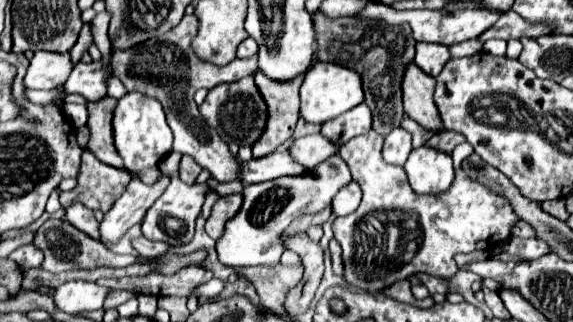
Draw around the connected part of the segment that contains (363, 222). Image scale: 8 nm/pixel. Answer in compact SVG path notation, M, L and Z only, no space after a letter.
M370 131L366 135L360 135L360 137L348 141L346 147L340 149L342 159L348 163L348 167L352 171L352 179L362 187L362 193L364 193L362 203L354 213L350 213L346 217L336 217L332 223L334 239L342 245L344 279L350 287L356 287L360 291L370 291L370 293L382 293L390 285L394 285L410 275L416 275L416 273L430 273L430 275L448 279L448 277L454 277L454 273L456 273L454 255L476 251L482 245L484 245L484 249L490 249L510 237L510 227L512 227L512 223L518 221L510 203L506 199L500 199L494 193L490 193L484 185L470 181L460 169L462 159L466 159L472 151L472 147L468 143L454 147L454 151L452 151L456 179L454 179L450 191L446 191L444 195L432 195L432 197L416 195L412 191L412 187L408 185L406 171L402 167L388 167L388 163L382 161L382 153L380 153L382 143L384 143L384 139L378 133Z

